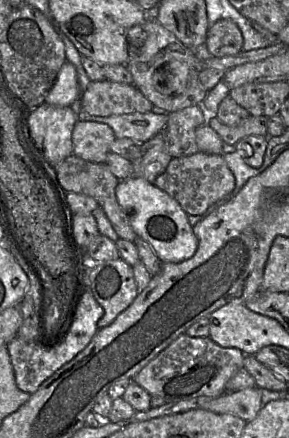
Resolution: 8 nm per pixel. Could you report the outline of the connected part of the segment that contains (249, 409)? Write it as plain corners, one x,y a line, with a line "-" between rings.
253,387
226,392
219,397
211,398
200,406
218,414
231,414
250,422
262,408
261,388

